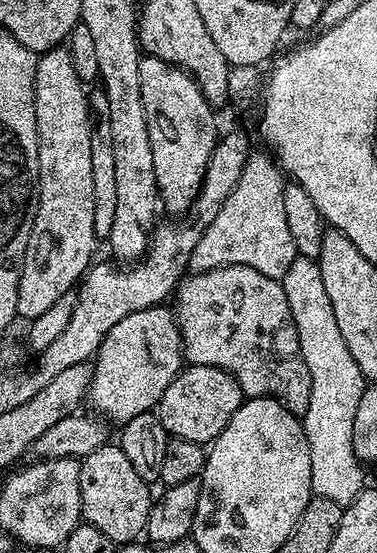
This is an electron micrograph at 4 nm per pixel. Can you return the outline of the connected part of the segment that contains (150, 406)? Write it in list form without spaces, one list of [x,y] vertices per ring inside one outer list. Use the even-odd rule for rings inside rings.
[[[164,303],[134,311],[102,339],[94,356],[87,404],[92,404],[93,414],[122,427],[134,415],[153,412],[159,406],[166,387],[174,383],[184,364],[184,340],[175,312]]]

